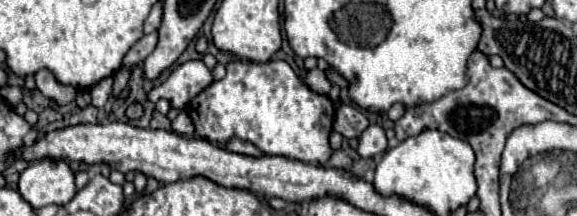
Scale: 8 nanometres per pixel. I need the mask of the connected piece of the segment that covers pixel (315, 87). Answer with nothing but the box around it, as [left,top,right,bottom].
[303,68,331,95]

